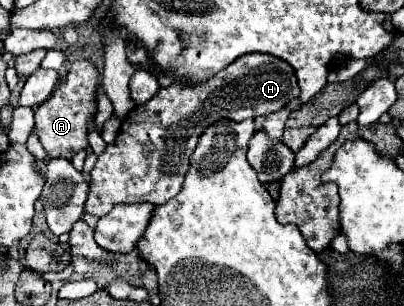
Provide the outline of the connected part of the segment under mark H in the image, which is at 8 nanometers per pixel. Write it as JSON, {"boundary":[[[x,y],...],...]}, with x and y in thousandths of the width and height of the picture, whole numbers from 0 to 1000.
{"boundary":[[[634,170],[594,183],[559,229],[500,275],[455,281],[426,268],[416,288],[396,288],[366,340],[337,346],[307,386],[282,471],[267,471],[262,497],[243,510],[223,562],[228,595],[208,686],[248,712],[287,667],[411,667],[446,627],[470,542],[470,503],[485,484],[485,451],[510,412],[545,386],[599,399],[609,386],[658,379],[698,359],[738,314],[743,288],[728,222],[693,190]]]}

